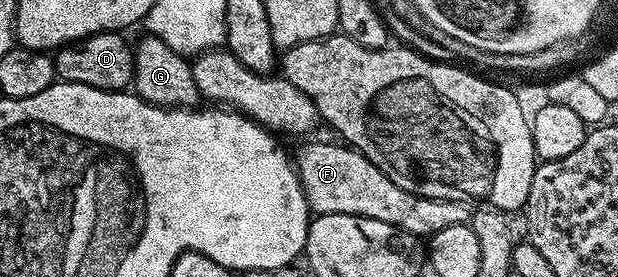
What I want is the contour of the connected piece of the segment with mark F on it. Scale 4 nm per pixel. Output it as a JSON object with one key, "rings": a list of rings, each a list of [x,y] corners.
{"rings":[[[311,141],[294,154],[295,168],[299,171],[299,182],[307,200],[307,208],[312,214],[318,215],[361,215],[381,219],[381,223],[393,223],[393,227],[409,231],[420,239],[430,239],[437,231],[445,231],[445,227],[466,225],[472,216],[472,206],[462,201],[449,199],[433,199],[432,197],[419,197],[416,193],[405,191],[381,171],[365,154],[358,149],[348,147],[346,144],[330,145],[327,141]]]}

